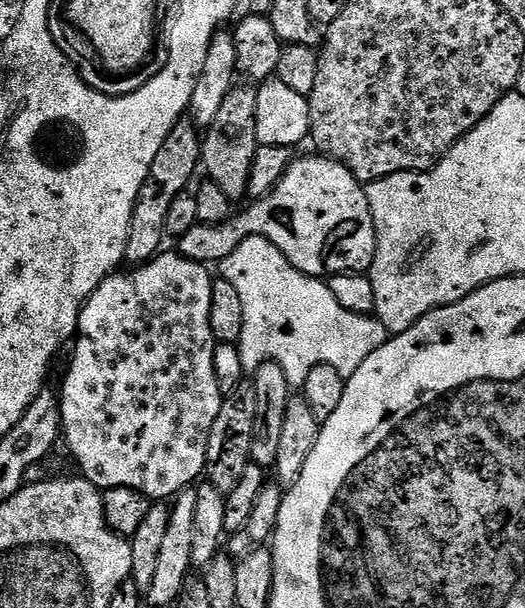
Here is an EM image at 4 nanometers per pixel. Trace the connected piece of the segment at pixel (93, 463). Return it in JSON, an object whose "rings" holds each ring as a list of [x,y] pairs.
{"rings":[[[177,252],[159,253],[157,258],[131,269],[131,274],[115,272],[98,285],[92,296],[82,305],[78,317],[77,338],[73,343],[74,355],[70,358],[70,371],[62,382],[60,401],[62,404],[62,432],[64,442],[70,445],[74,458],[78,461],[81,477],[86,478],[99,490],[112,488],[132,488],[151,500],[170,500],[193,487],[194,481],[203,477],[208,452],[208,436],[212,432],[212,424],[216,424],[216,416],[222,411],[224,395],[218,387],[218,372],[215,366],[214,326],[210,323],[210,313],[214,310],[214,282],[205,265],[182,257]]]}

